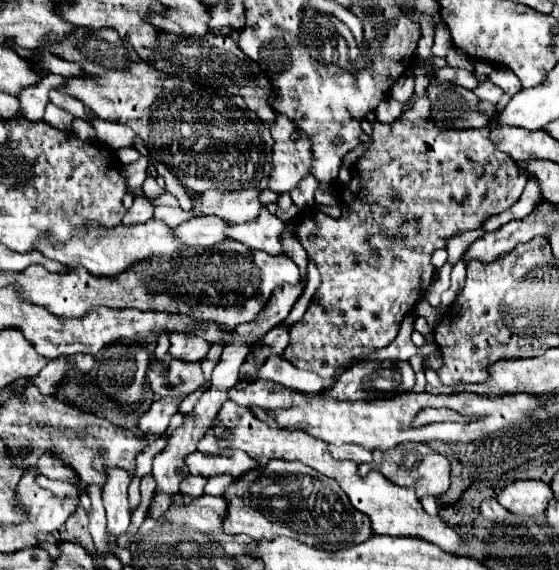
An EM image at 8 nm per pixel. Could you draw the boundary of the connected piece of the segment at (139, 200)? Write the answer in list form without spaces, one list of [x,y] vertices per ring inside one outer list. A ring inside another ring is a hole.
[[[136,197],[134,205],[126,211],[126,215],[122,217],[124,225],[134,225],[134,223],[144,223],[154,215],[154,207],[150,205],[150,201],[146,197]]]

